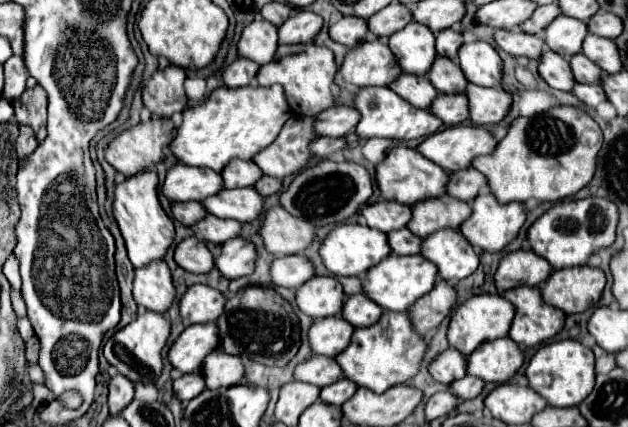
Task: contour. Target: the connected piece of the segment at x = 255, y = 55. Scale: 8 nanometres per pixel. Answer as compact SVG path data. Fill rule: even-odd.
M256 18L252 24L248 24L242 30L242 36L238 40L238 56L250 58L252 62L268 64L274 58L274 52L278 48L278 34L276 26L266 22L264 18Z

